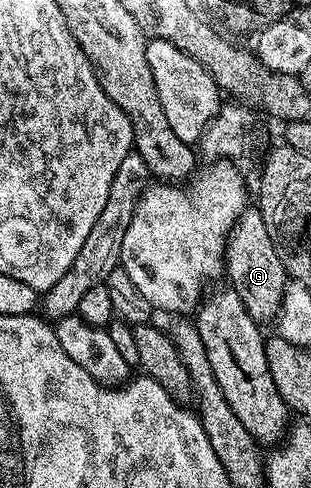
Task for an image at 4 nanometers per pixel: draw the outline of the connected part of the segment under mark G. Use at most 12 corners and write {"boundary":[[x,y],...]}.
{"boundary":[[260,209],[227,242],[224,270],[251,319],[272,322],[291,278]]}

